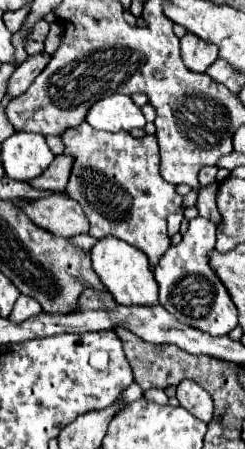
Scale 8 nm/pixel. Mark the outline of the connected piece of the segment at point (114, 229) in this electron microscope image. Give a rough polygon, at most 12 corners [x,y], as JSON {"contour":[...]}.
{"contour":[[67,130],[67,196],[91,224],[147,254],[171,246],[183,198],[155,136]]}

